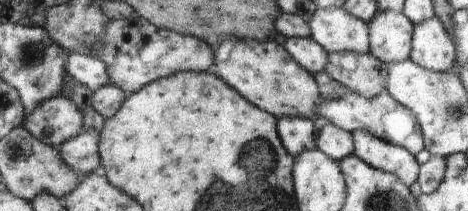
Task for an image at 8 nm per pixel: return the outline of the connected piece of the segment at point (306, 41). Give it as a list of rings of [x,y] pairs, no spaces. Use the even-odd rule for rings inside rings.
[[[286,37],[282,46],[311,75],[325,71],[327,53],[313,38]]]

